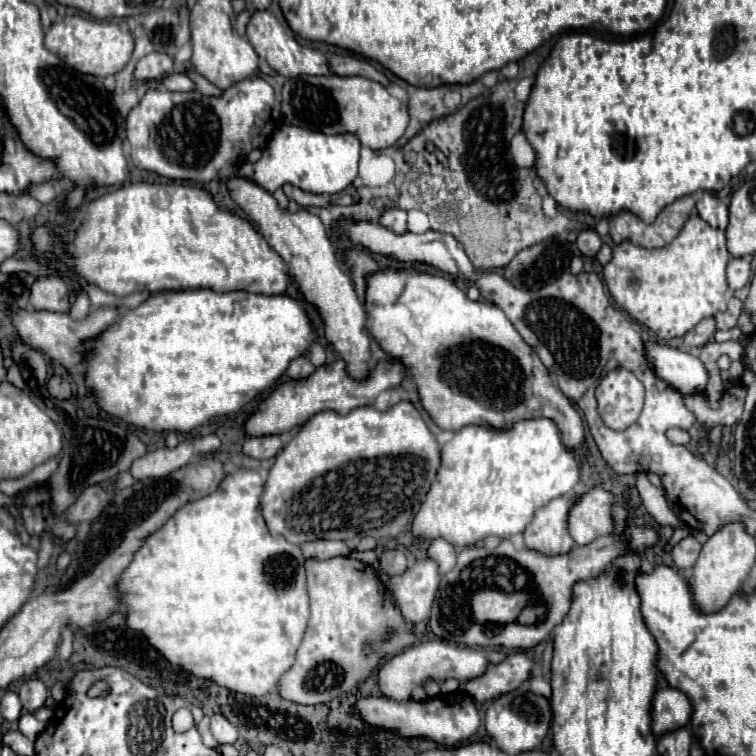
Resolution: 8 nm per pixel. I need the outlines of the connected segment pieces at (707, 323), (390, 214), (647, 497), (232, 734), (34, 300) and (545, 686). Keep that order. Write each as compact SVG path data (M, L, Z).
M704 318L696 328L692 328L692 332L688 332L684 336L684 344L688 348L700 348L706 342L710 342L712 334L714 334L716 326L714 326L714 318Z
M388 208L378 218L378 224L384 224L386 228L402 234L402 232L406 232L406 212L400 208Z
M646 472L636 474L636 488L638 488L640 496L642 496L642 502L644 502L646 510L656 518L658 524L672 526L672 528L682 524L680 518L670 510L670 506L666 502L666 496L664 496L664 490L652 486Z
M214 714L210 718L210 730L220 746L222 744L236 744L236 740L238 740L238 728L230 720L226 720L222 714Z
M60 276L38 278L32 284L30 304L36 310L48 312L68 312L70 310L70 290Z
M532 674L530 680L528 680L528 684L530 684L530 690L532 690L532 692L550 698L550 682L544 680L544 676L540 676L540 674Z

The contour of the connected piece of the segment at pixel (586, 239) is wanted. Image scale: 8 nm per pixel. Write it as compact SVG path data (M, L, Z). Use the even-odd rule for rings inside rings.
M582 230L582 232L578 234L576 244L578 244L578 250L580 250L584 256L594 258L594 256L598 254L600 246L602 246L602 240L600 240L600 236L598 236L594 230Z

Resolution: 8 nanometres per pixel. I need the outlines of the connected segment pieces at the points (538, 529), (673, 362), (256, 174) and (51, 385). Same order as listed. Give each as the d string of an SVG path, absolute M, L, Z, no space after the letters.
M566 494L550 500L534 514L534 520L524 530L526 546L544 554L564 554L574 546L568 534L568 512L580 494Z
M646 342L644 348L648 364L652 364L656 376L660 376L672 388L680 390L682 394L704 392L708 370L696 356L658 342Z
M282 126L268 146L262 150L258 162L244 162L238 168L238 176L248 178L268 192L282 188L284 184L298 186L314 194L340 194L358 176L360 140L352 134L326 136L322 132L310 132L298 126Z
M52 376L52 378L48 380L48 392L50 392L54 398L58 398L58 400L68 400L68 398L72 398L70 382L62 380L60 376Z

